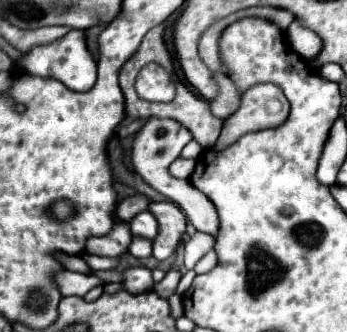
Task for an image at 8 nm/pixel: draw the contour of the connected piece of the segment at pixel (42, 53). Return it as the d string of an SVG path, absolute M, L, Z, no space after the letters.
M70 31L58 41L52 41L48 45L36 45L28 53L24 53L18 59L18 67L26 73L38 75L38 77L50 77L60 83L64 83L70 91L88 91L96 83L96 61L90 55L84 39L84 31Z

